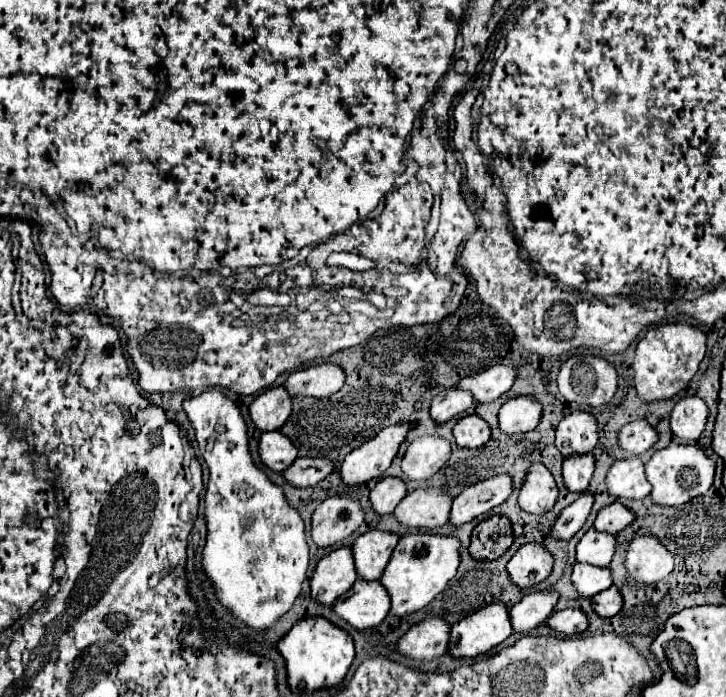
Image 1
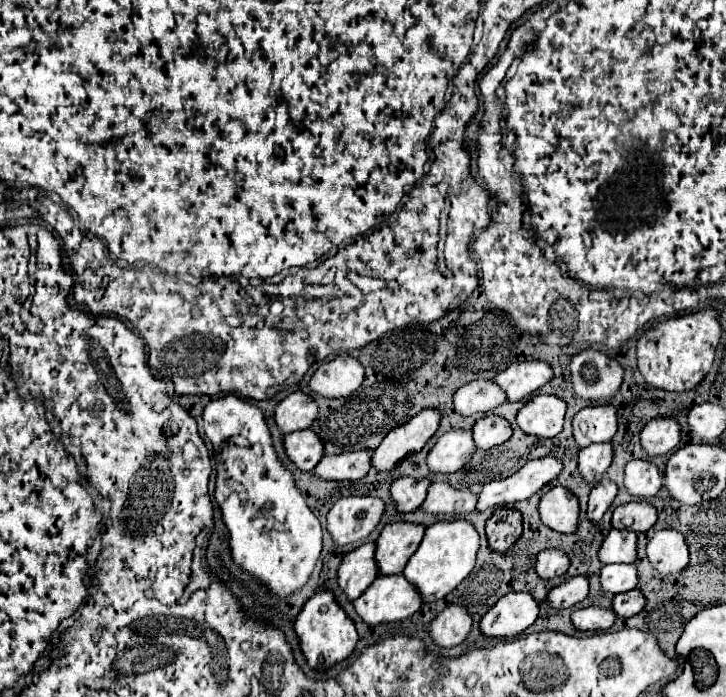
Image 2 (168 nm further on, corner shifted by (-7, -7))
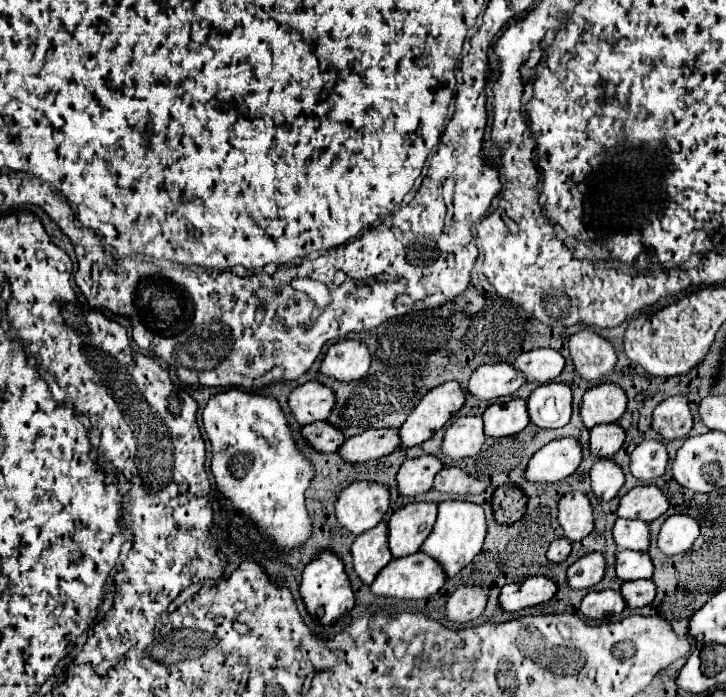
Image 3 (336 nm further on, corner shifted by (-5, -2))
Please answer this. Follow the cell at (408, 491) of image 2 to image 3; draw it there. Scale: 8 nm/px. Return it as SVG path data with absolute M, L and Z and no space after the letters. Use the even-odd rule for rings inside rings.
M420 456L406 460L398 470L396 482L402 496L418 496L432 488L434 476L442 470L442 462L434 456Z

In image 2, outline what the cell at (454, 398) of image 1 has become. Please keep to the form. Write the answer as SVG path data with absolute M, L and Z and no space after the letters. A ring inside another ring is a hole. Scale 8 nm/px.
M476 379L468 385L462 385L454 395L456 413L460 415L474 415L474 413L488 413L494 407L506 401L506 393L488 379Z

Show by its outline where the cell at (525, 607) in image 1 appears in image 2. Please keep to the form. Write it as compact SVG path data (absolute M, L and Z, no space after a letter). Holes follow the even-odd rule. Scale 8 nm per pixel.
M576 575L576 577L570 577L568 581L560 583L558 587L554 587L546 599L546 603L542 603L542 609L566 609L566 607L572 607L574 603L586 599L588 595L588 577L586 575Z

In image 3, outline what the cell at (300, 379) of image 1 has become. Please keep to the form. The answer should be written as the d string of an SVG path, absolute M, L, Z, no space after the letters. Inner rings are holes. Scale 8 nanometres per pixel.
M340 340L332 344L320 364L320 372L340 382L352 382L366 376L370 368L370 354L362 342Z

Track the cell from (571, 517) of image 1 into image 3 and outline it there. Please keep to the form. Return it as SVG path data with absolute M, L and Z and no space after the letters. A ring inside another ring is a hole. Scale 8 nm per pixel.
M600 458L590 470L590 478L592 478L592 492L602 502L610 502L624 484L624 474L620 466L614 464L610 458Z

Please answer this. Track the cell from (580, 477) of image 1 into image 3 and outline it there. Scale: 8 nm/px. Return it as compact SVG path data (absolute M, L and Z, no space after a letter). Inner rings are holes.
M600 424L590 430L590 452L596 458L612 458L624 442L624 430L618 424Z

